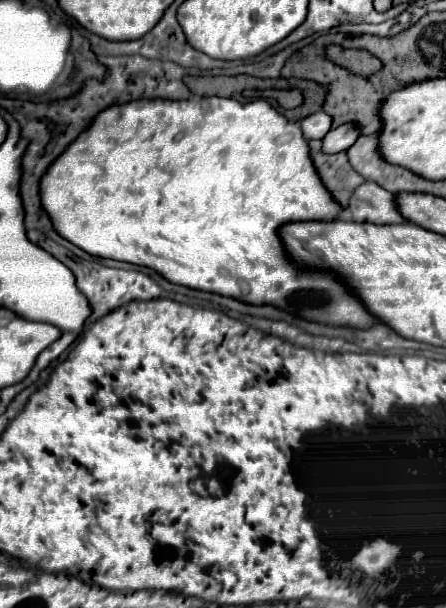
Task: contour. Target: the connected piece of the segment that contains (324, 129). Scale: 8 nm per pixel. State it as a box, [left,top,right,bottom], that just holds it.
[301,110,331,140]

